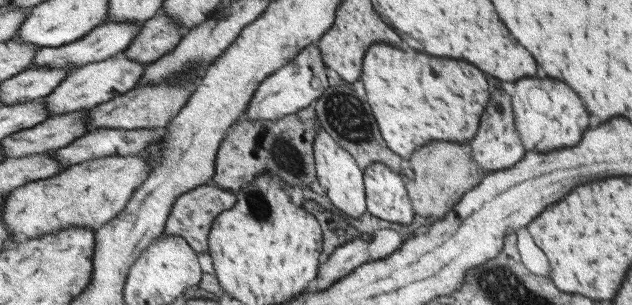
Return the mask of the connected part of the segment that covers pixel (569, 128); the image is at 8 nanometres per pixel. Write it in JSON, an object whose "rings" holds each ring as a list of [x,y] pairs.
{"rings":[[[535,77],[523,78],[513,85],[511,105],[514,110],[514,124],[526,151],[545,153],[551,149],[573,147],[575,143],[579,143],[583,131],[587,129],[589,113],[585,111],[575,91],[571,91],[571,87],[555,79],[539,81]]]}

